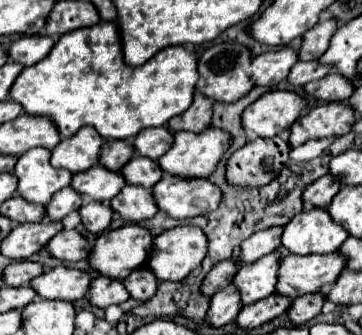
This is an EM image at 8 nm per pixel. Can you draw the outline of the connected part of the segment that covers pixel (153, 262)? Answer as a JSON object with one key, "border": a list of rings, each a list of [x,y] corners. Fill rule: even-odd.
{"border":[[[180,225],[154,237],[146,267],[158,281],[180,281],[202,263],[206,251],[204,233],[194,225]]]}

